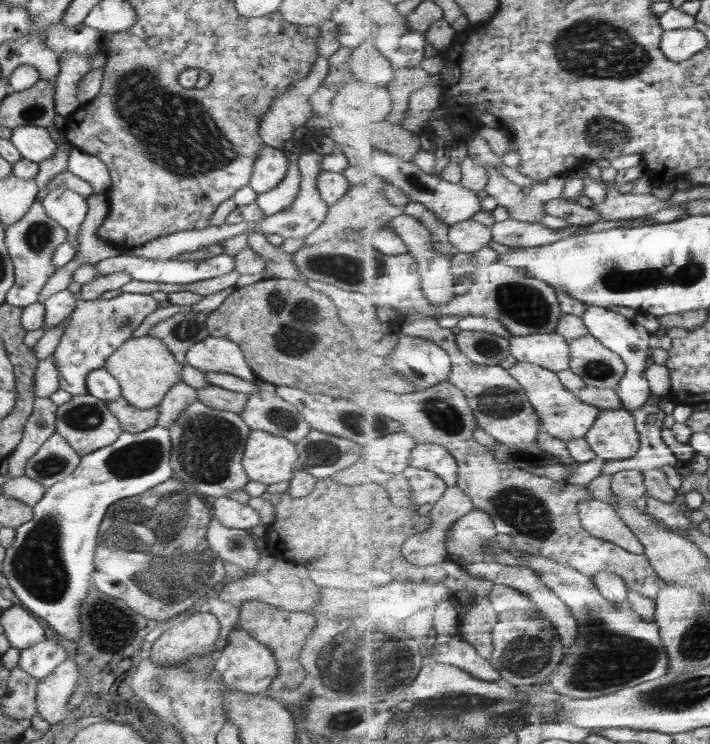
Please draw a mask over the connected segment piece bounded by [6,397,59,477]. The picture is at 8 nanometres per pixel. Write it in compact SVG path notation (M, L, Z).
M35 397L32 414L27 418L22 440L6 458L8 477L24 475L26 461L50 435L55 434L55 412L58 407L50 397Z

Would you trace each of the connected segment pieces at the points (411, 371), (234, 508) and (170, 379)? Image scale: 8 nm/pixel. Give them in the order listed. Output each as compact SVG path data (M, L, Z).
M405 334L385 363L392 363L402 375L408 377L416 385L416 391L424 391L450 380L450 373L454 370L453 358L442 345L422 336Z
M219 496L212 504L212 515L220 524L232 529L250 530L262 524L259 514L248 506L225 496Z
M140 336L131 337L122 343L118 349L104 361L103 366L121 386L121 395L132 405L139 409L157 407L164 395L182 381L182 367L168 347L158 338Z

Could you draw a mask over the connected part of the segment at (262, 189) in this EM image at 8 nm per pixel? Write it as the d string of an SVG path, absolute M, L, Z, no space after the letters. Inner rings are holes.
M266 145L255 161L249 186L257 194L265 194L276 189L287 176L290 162L285 154Z

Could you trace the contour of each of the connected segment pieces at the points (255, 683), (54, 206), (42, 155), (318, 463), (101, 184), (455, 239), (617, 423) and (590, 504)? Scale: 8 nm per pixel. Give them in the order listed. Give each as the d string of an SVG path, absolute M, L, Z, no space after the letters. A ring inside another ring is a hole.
M236 628L229 635L227 646L217 653L215 673L226 683L229 690L241 694L264 694L272 680L278 676L278 668L273 653L264 645L255 640L246 630Z
M68 188L50 190L42 201L45 214L68 232L68 243L78 248L78 232L89 212L88 200Z
M36 125L16 126L12 129L10 141L28 161L40 165L57 153L57 144L46 128Z
M312 429L295 444L295 468L304 470L317 479L334 476L338 470L360 460L360 447L352 440Z
M73 147L68 155L68 171L88 182L95 194L106 194L112 185L108 168L94 156Z
M469 219L451 226L449 238L461 252L472 253L486 248L494 240L494 232L492 227Z
M629 409L602 410L598 422L585 438L606 461L629 459L638 455L642 448L637 417Z
M592 497L582 503L581 510L582 522L594 536L614 541L630 549L630 552L644 555L647 551L645 544L637 537L637 533L622 519L620 511L612 503Z

